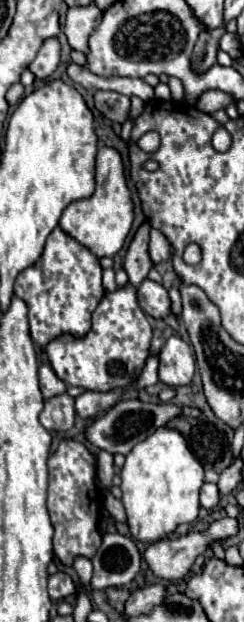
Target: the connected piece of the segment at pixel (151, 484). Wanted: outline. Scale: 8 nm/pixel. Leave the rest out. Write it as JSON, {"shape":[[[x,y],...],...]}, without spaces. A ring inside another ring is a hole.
{"shape":[[[168,427],[156,429],[126,455],[120,477],[122,503],[134,539],[148,543],[164,539],[180,523],[192,523],[198,517],[198,491],[204,483],[204,469],[188,449],[188,443],[180,431]]]}

